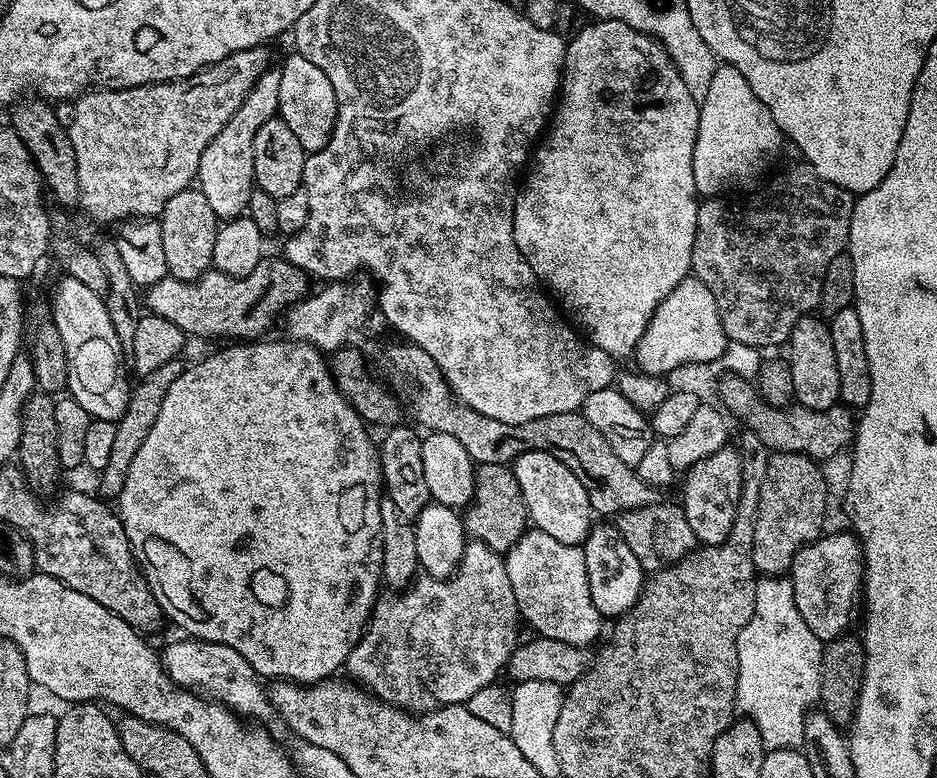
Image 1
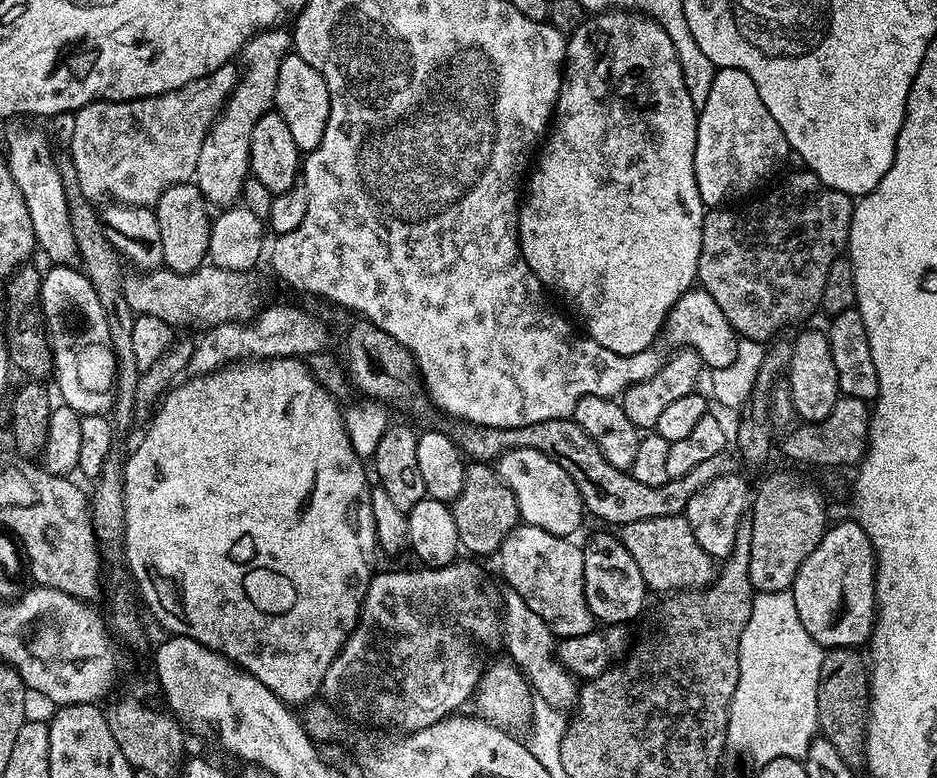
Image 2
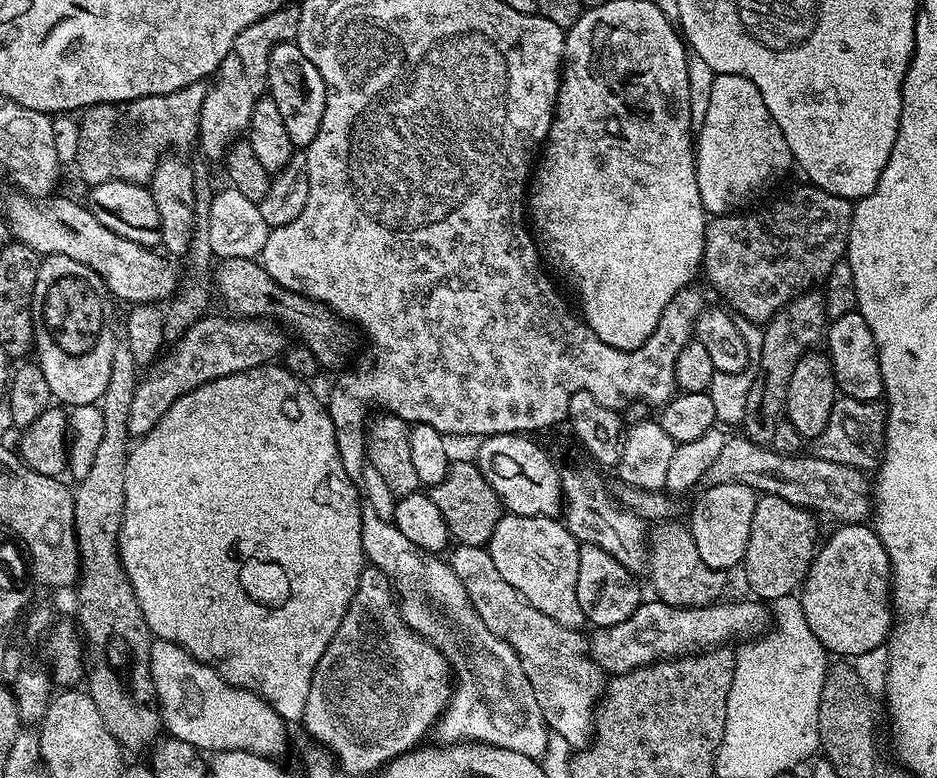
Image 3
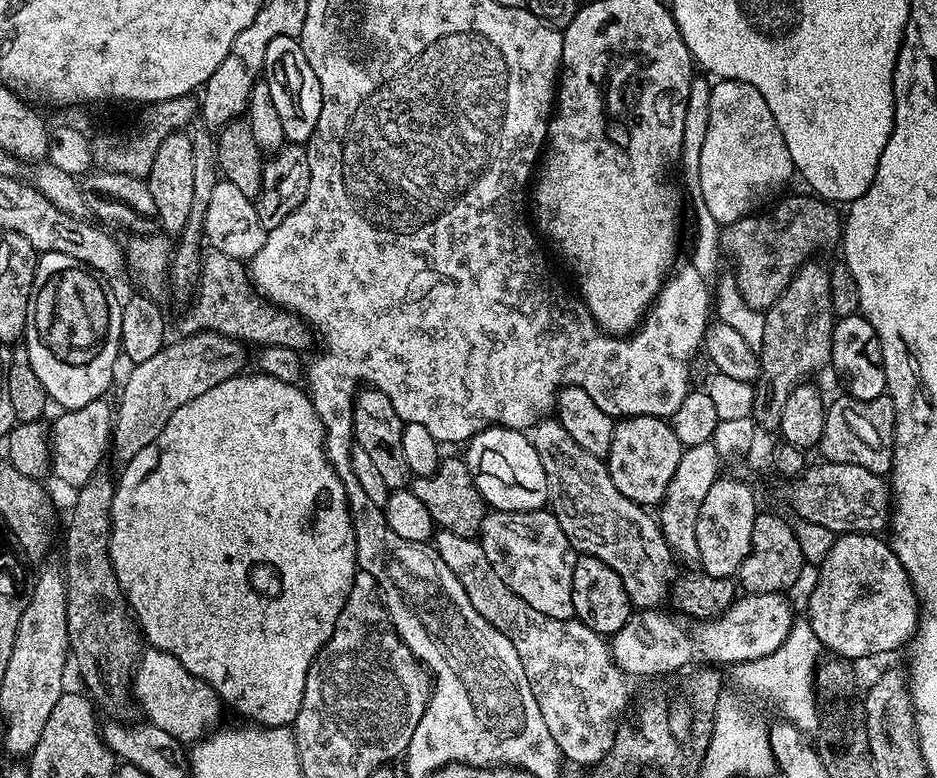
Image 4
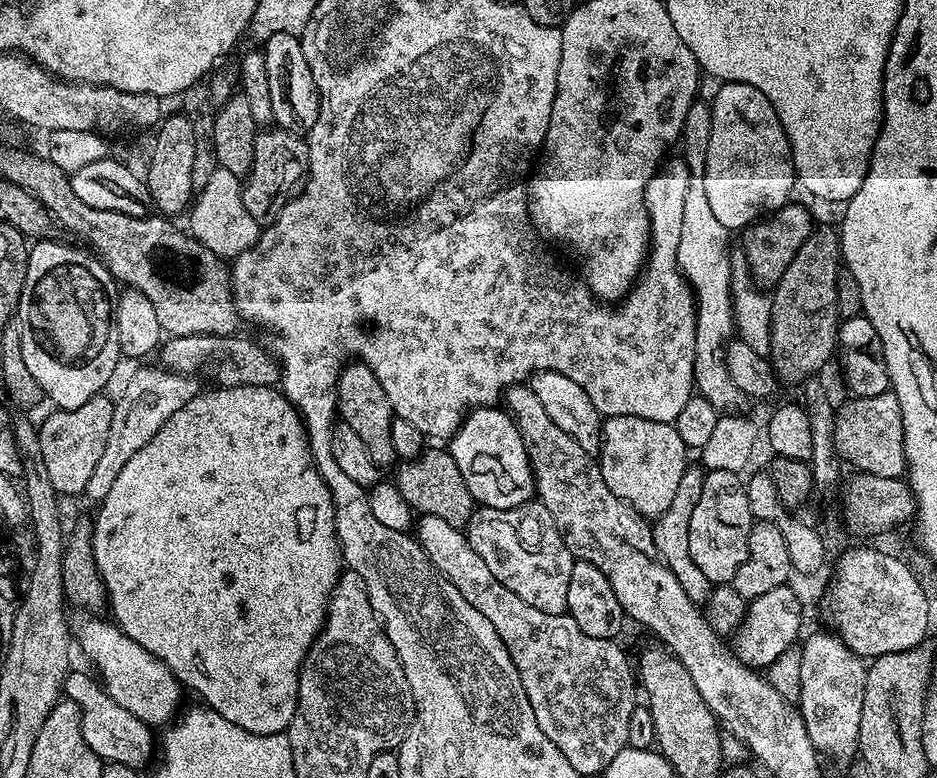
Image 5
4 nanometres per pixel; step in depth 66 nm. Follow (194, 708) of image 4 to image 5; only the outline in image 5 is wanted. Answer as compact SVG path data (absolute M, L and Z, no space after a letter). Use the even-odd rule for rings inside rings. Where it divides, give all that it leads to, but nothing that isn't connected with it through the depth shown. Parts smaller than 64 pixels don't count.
M84 619L88 620L82 621L77 628L75 625L74 640L79 651L80 648L84 651L85 658L92 660L96 667L95 675L104 691L110 698L114 698L114 702L118 702L118 706L122 706L122 710L130 710L130 714L134 714L134 718L143 724L167 725L177 715L176 707L180 704L182 693L182 685L176 675L162 661L154 658L154 654L131 640L111 619Z

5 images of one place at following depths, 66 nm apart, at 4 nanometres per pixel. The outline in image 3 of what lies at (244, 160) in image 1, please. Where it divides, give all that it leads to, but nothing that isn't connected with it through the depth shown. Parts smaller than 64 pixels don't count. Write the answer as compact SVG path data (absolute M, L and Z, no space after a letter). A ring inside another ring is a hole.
M299 7L279 8L266 14L266 18L246 26L246 30L234 38L234 46L230 46L226 58L214 73L216 85L208 88L202 102L198 148L205 152L201 153L209 161L219 161L247 133L250 114L254 114L254 106L268 90L268 56L274 46L295 41L299 21Z

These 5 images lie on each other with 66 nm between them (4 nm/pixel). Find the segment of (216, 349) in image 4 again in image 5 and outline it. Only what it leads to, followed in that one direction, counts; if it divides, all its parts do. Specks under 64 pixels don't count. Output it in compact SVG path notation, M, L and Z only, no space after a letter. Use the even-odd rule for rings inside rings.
M153 366L153 368L140 368L128 380L128 385L120 392L120 397L115 397L112 405L112 421L110 422L110 434L106 434L106 450L102 450L102 458L98 458L98 466L94 466L94 474L90 474L90 482L86 482L86 490L83 495L90 498L93 502L99 502L106 498L106 494L110 494L110 486L114 486L114 481L118 479L118 474L122 474L122 466L126 466L126 462L130 462L130 458L134 458L134 454L138 454L138 450L142 450L142 446L146 446L146 442L150 442L150 438L154 438L154 434L158 434L158 430L162 430L162 426L166 426L166 422L170 422L170 418L174 414L178 414L178 410L182 410L182 406L186 406L186 402L190 402L201 391L202 384L195 376L184 376L181 372L169 372L167 368Z

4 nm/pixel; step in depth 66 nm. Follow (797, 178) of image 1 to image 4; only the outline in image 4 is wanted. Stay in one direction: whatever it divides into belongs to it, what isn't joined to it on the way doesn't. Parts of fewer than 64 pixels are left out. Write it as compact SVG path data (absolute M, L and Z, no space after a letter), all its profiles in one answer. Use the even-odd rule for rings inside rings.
M807 194L808 196L788 196L780 205L777 206L776 212L768 212L765 216L760 216L762 214L753 214L749 216L744 216L741 220L734 221L732 224L723 225L722 231L720 233L720 250L725 257L728 256L732 259L731 267L734 269L735 276L737 278L738 290L741 291L742 298L745 299L746 303L752 308L759 310L768 309L776 299L782 294L782 290L786 290L786 286L790 281L792 281L792 276L800 268L801 264L807 264L813 259L812 256L815 252L820 252L823 248L828 248L832 243L839 241L842 236L842 216L835 212L833 205L827 200L820 199L819 196L815 194Z

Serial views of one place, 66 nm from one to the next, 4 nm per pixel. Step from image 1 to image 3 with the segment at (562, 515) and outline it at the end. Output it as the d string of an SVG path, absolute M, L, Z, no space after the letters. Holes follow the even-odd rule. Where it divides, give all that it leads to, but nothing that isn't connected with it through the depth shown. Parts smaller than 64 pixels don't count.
M498 434L485 436L479 441L480 449L474 462L480 467L482 478L490 482L494 494L498 494L501 505L513 516L559 517L564 503L560 485L561 469L548 457L544 448L535 444L528 434Z

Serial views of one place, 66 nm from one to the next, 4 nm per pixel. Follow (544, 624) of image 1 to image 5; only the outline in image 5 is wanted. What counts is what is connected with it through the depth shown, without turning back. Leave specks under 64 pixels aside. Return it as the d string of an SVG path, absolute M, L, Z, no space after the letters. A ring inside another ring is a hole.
M529 502L517 508L498 510L477 507L466 529L470 546L490 566L490 574L506 586L522 602L542 610L542 614L565 615L568 610L566 590L570 590L570 570L574 557L555 528L550 511L539 502Z

